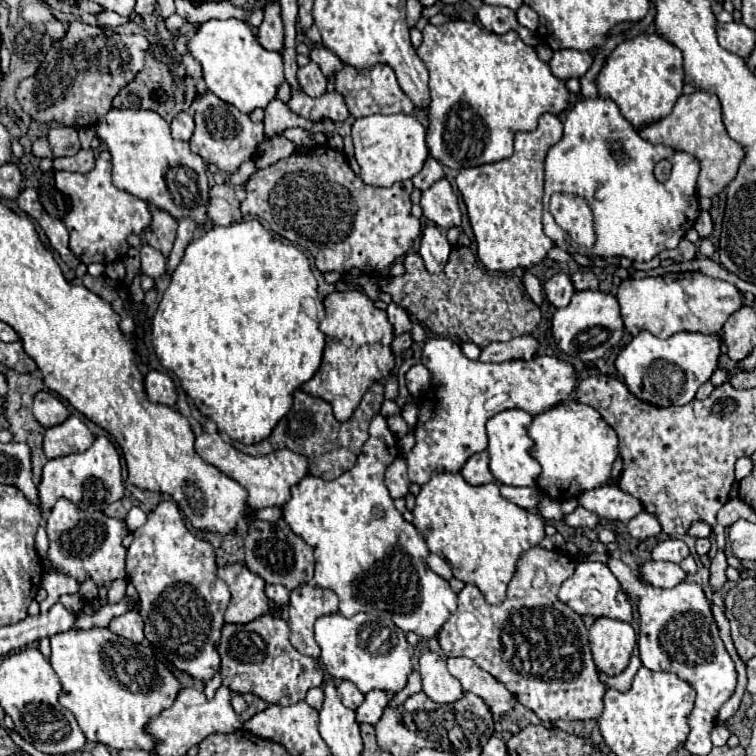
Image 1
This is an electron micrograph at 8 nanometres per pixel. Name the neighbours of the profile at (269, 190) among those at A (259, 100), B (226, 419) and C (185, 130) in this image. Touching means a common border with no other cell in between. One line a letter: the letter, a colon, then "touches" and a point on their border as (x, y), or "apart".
A: apart
B: touches (266, 226)
C: apart

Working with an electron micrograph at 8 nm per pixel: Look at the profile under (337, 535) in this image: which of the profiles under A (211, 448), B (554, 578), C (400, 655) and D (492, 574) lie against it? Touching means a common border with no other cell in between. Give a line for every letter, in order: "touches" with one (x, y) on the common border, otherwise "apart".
A: touches (290, 489)
B: touches (449, 616)
C: touches (376, 614)
D: touches (422, 536)

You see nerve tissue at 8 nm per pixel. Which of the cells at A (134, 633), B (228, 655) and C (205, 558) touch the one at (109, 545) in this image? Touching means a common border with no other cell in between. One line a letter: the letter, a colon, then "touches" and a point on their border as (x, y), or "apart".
A: apart
B: apart
C: touches (125, 564)

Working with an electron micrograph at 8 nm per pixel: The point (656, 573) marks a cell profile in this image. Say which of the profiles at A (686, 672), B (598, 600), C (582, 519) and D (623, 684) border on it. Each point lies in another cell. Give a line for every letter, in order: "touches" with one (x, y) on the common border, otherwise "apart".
A: touches (659, 586)
B: apart
C: apart
D: apart

